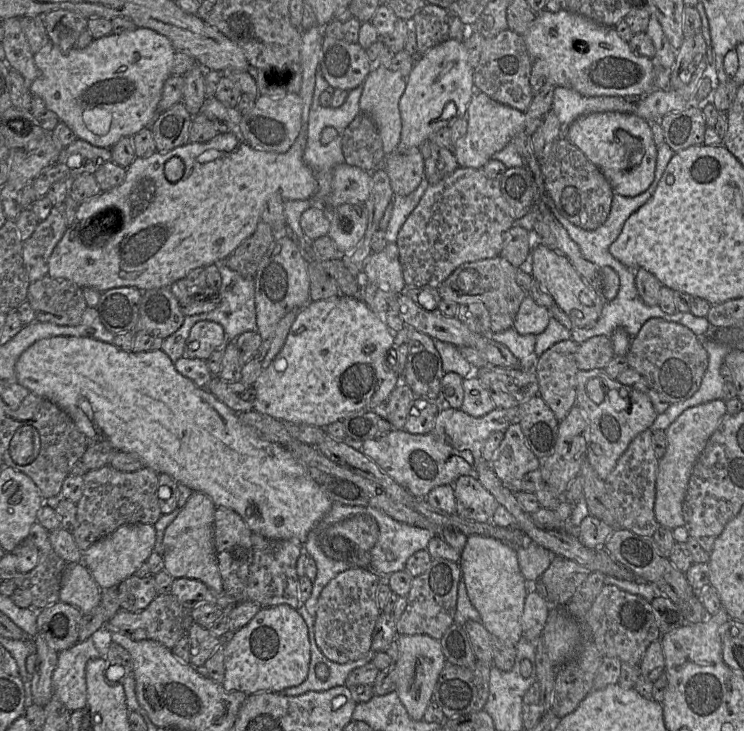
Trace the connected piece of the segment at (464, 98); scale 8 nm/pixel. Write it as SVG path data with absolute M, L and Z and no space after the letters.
M450 39L425 52L407 76L406 88L399 101L402 130L396 150L407 152L419 147L441 128L466 118L475 91L473 75L463 41Z

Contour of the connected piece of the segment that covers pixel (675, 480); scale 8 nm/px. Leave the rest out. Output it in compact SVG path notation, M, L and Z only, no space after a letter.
M712 400L686 409L666 429L668 444L664 456L659 460L656 478L655 516L660 526L675 529L684 525L683 502L692 471L726 413L725 400Z

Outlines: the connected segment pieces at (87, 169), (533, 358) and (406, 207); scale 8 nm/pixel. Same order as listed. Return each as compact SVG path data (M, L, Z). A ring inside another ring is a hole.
M77 138L61 150L56 163L65 164L74 178L84 173L94 174L103 163L112 161L111 157L110 148L96 147Z
M511 327L501 333L491 332L490 339L505 345L519 360L523 370L536 372L538 361L538 356L535 353L536 335L522 335L514 327Z
M424 177L419 186L407 196L396 196L392 198L392 215L385 230L385 236L388 243L397 242L399 231L407 220L408 216L419 204L426 189L430 186L428 180Z

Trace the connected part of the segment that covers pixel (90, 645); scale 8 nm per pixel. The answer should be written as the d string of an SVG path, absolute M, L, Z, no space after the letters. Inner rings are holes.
M90 637L59 652L57 665L52 674L53 694L69 711L85 708L86 664L89 660L101 656L100 650Z

